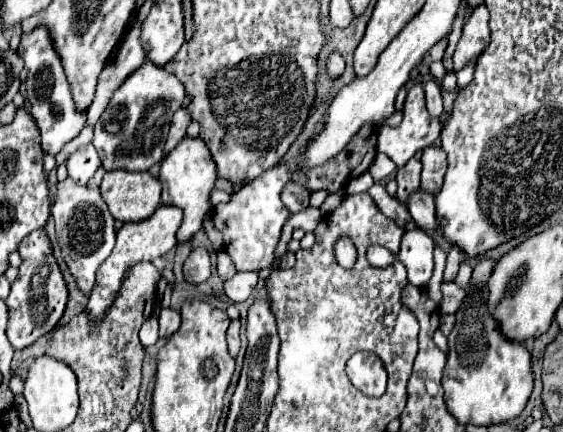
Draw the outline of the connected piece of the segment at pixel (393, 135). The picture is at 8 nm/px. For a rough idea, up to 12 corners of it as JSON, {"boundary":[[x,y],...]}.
{"boundary":[[415,83],[399,127],[377,129],[377,151],[403,167],[435,143],[439,119],[429,117]]}

